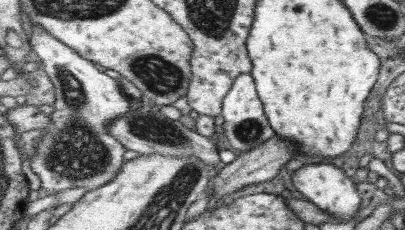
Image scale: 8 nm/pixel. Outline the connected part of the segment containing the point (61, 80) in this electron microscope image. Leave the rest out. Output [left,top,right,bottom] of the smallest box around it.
[30,24,132,194]

